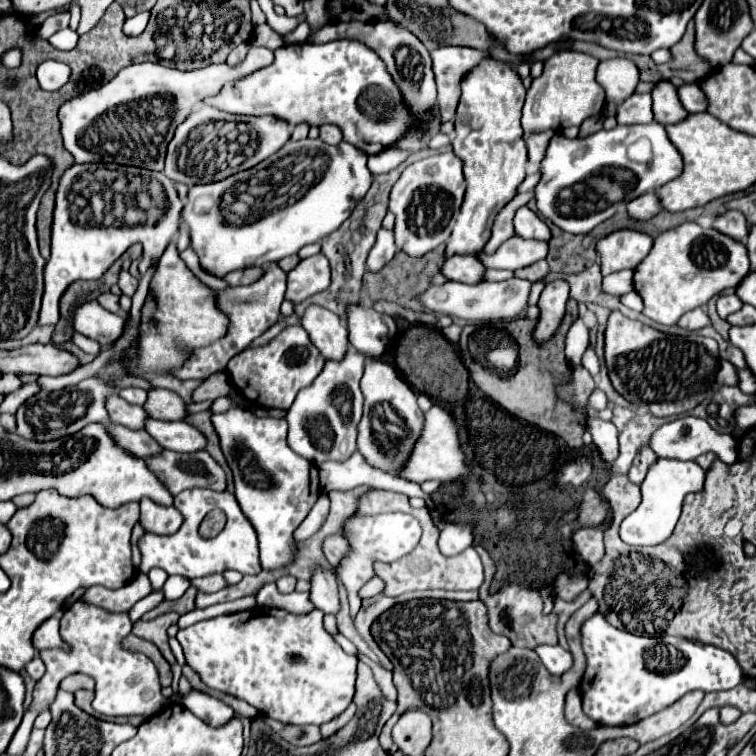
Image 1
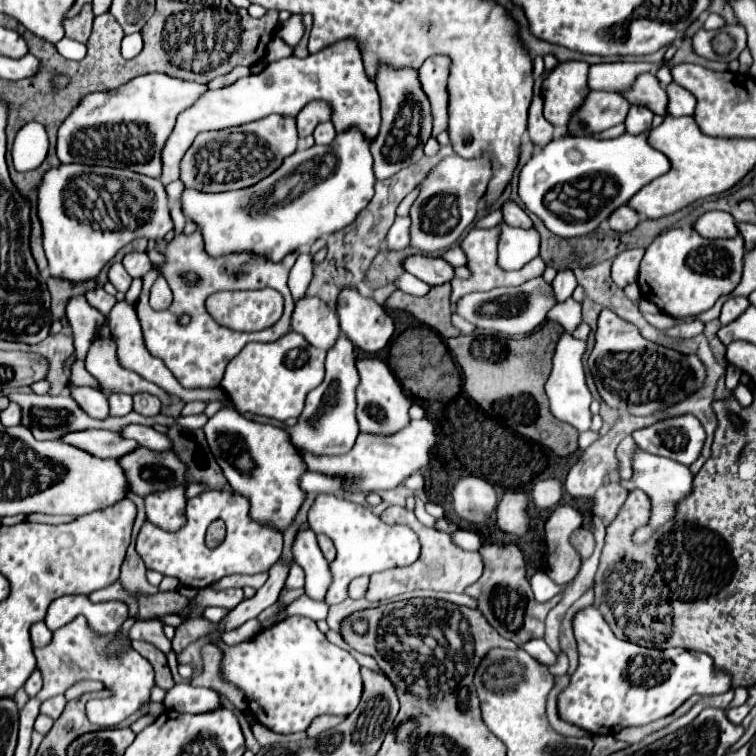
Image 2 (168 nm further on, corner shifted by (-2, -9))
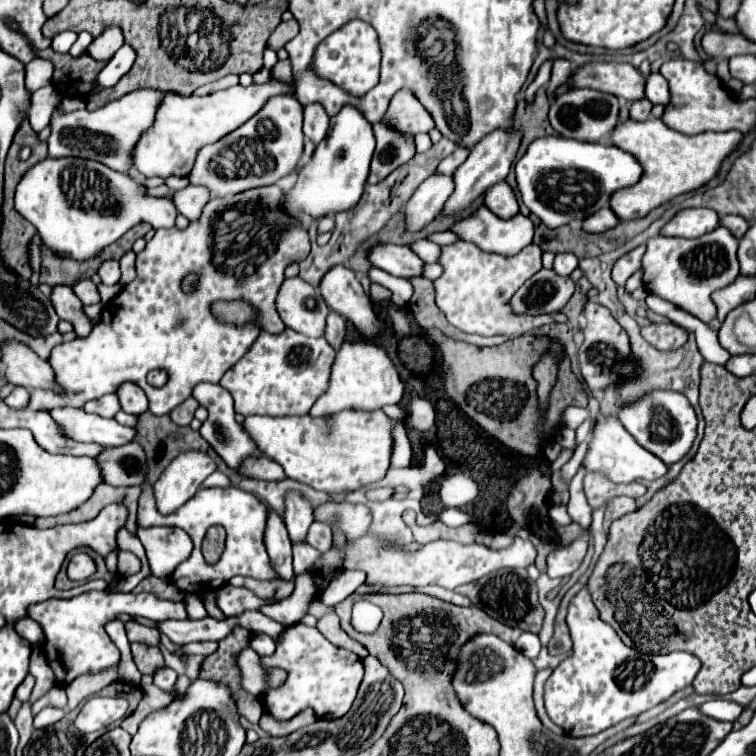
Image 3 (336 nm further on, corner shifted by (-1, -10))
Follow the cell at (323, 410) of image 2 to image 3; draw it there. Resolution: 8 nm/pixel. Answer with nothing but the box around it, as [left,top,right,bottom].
[325,312,345,350]

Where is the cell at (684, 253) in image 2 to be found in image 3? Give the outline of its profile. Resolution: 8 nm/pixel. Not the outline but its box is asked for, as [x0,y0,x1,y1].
[643,226,739,322]

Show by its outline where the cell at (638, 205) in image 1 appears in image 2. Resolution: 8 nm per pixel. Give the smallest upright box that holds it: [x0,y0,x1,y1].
[608,205,642,231]

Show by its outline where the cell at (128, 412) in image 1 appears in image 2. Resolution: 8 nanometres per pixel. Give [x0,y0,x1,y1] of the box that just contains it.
[70,387,110,419]

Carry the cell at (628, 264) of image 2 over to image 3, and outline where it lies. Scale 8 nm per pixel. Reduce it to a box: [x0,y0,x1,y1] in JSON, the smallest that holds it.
[613,246,645,286]

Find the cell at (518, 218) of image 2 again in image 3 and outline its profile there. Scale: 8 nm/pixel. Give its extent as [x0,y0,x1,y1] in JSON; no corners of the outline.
[483,182,519,218]

